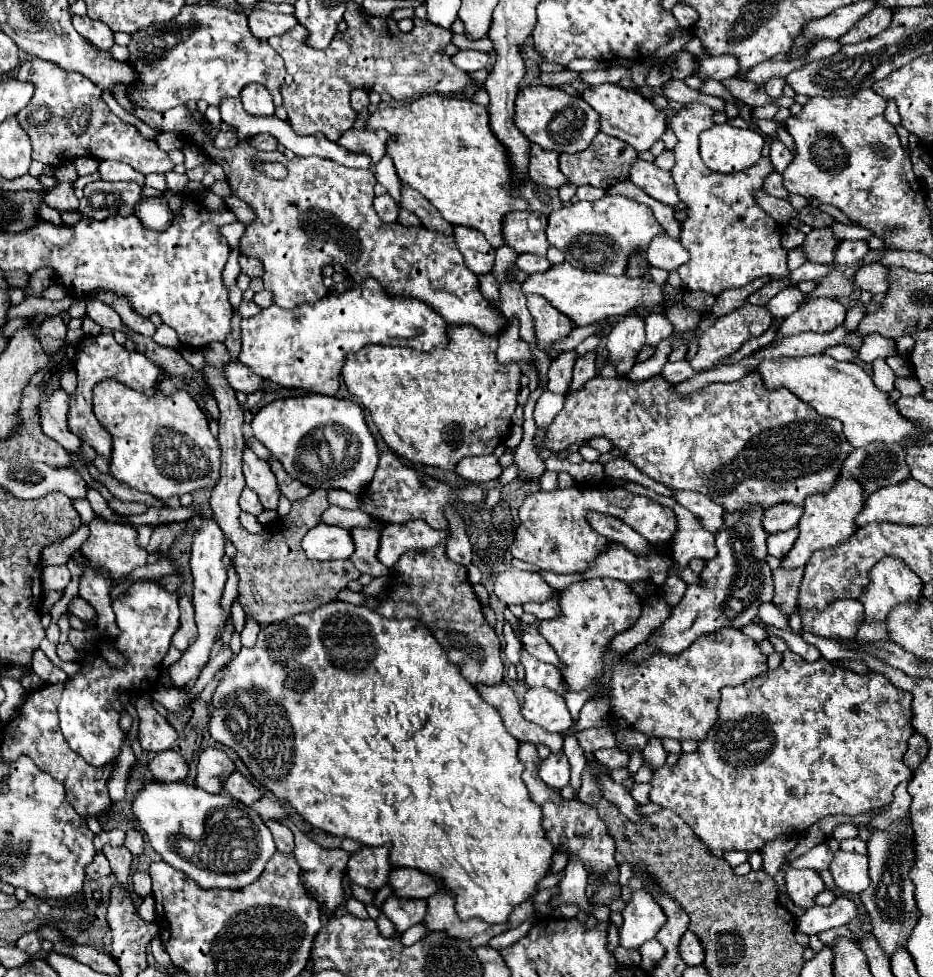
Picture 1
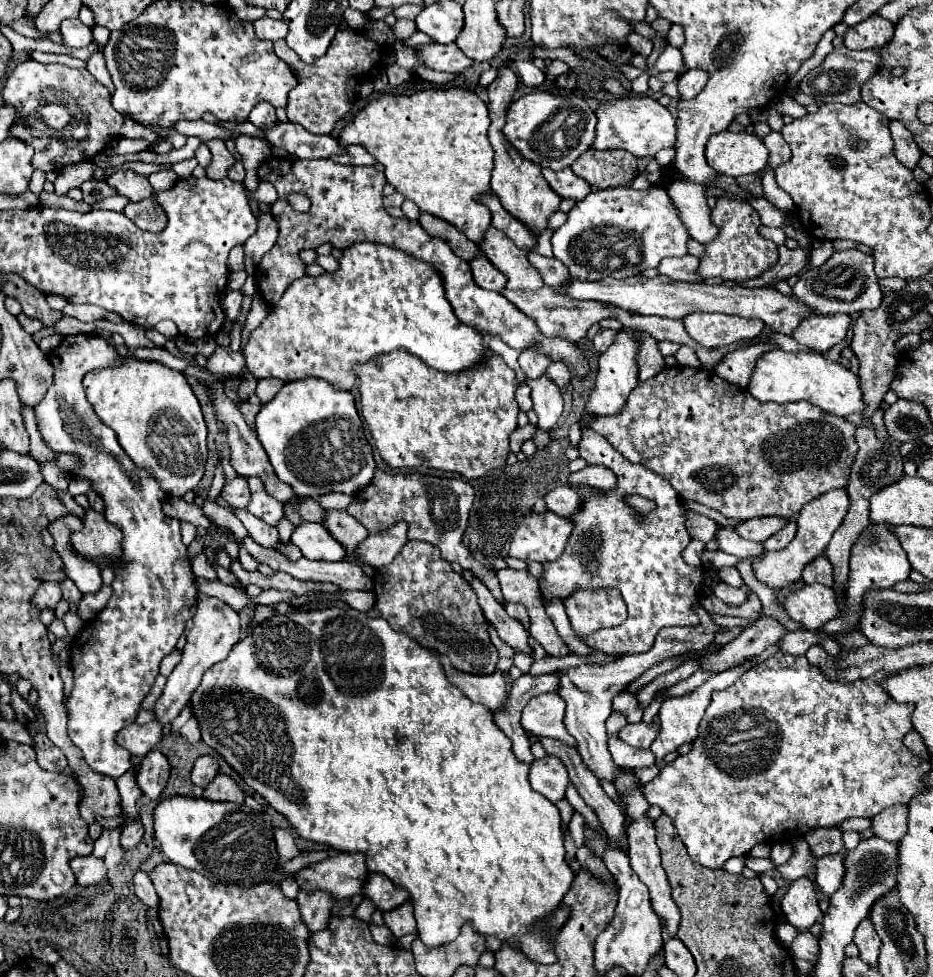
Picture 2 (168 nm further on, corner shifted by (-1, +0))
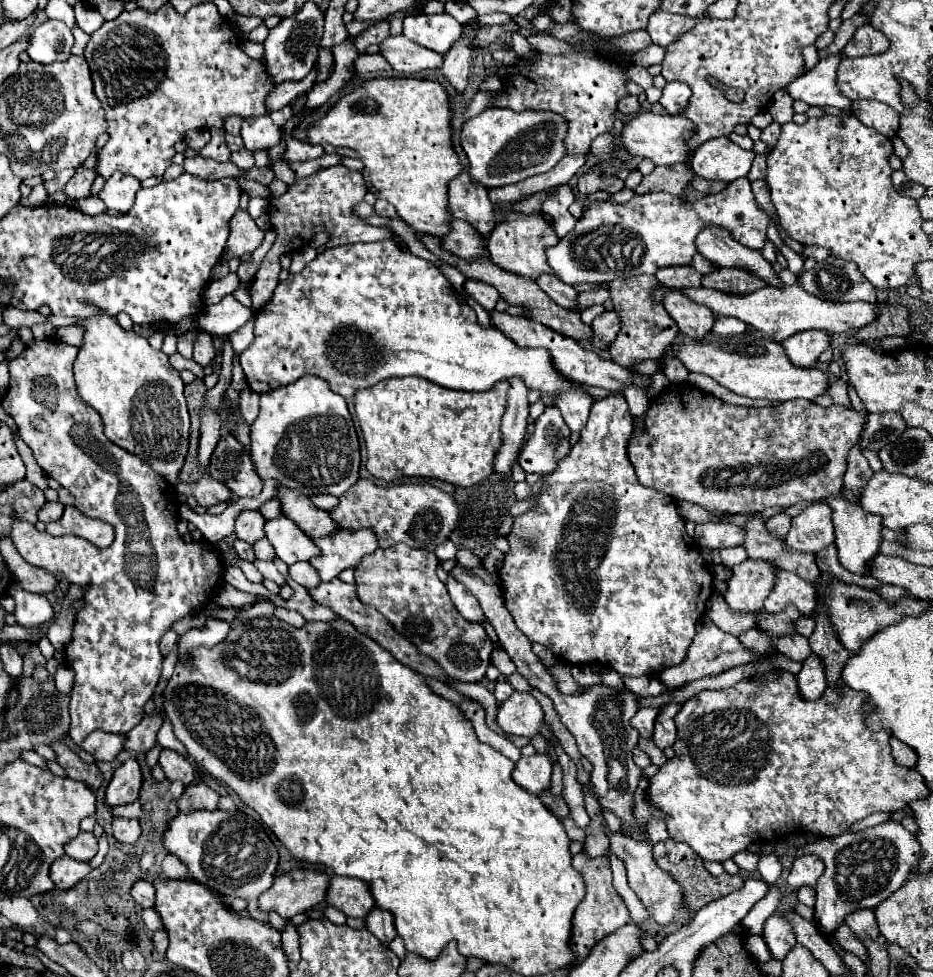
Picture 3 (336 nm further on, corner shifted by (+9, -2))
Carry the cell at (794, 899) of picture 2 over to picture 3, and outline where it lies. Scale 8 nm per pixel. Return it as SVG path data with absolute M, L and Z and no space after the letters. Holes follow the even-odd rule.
M774 911L764 925L762 937L772 953L774 959L784 959L786 953L796 945L796 935L792 923L788 923L786 915L782 911Z

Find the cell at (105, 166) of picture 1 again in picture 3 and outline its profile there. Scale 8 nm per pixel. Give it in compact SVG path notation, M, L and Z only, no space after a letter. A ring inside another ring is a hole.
M114 173L106 183L98 197L106 203L108 209L116 209L120 213L128 213L134 205L134 195L140 189L138 179L130 179L130 175Z

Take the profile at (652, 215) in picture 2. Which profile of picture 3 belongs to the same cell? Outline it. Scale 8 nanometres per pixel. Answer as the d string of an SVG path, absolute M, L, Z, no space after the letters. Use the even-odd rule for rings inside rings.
M742 177L732 181L726 191L692 203L682 203L670 193L634 195L626 203L592 201L570 233L562 237L558 245L546 247L546 255L554 275L568 285L604 283L638 273L654 275L656 269L662 267L688 265L696 253L694 237L704 225L724 227L734 239L760 251L766 241L768 221L768 215L754 203L750 181ZM650 213L654 213L654 217L650 217Z

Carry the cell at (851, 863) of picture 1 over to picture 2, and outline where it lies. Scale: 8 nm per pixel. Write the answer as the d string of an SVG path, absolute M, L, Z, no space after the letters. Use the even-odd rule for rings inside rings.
M836 853L836 855L820 857L814 863L814 869L816 869L814 885L820 889L820 893L832 895L842 885L842 877L844 877L844 863L842 861L844 861L844 855Z

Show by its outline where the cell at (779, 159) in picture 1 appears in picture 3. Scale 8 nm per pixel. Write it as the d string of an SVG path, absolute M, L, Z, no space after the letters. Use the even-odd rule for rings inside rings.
M770 123L766 129L762 129L762 141L768 145L768 149L776 147L778 143L778 135L780 135L780 125L778 123Z

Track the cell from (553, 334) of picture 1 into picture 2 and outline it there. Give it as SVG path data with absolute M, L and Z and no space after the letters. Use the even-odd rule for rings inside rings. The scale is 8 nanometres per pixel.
M488 227L488 233L484 233L478 249L500 273L508 277L508 289L540 289L544 285L540 273L530 265L526 253L498 229Z

